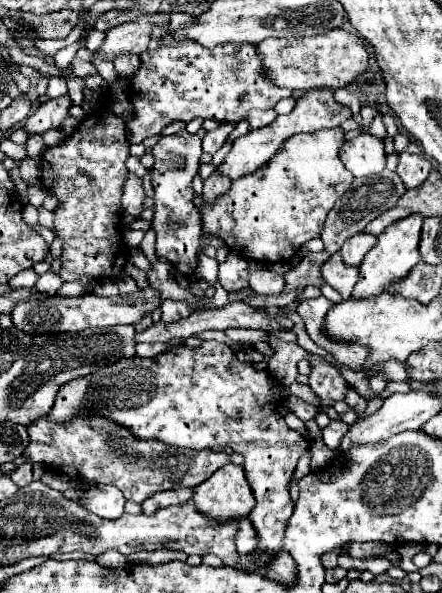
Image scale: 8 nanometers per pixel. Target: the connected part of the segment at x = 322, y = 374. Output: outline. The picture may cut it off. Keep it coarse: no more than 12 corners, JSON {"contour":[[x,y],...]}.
{"contour":[[309,355],[309,387],[323,407],[345,401],[351,387],[321,355]]}

